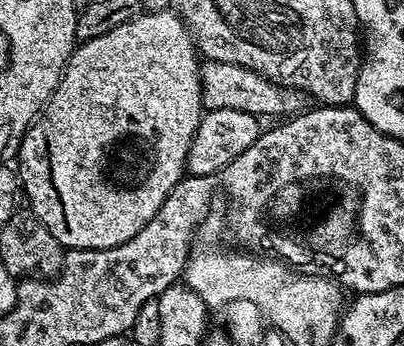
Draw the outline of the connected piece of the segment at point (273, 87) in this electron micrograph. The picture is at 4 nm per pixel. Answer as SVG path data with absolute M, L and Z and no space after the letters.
M205 60L201 64L201 103L211 112L243 110L258 118L264 116L288 118L298 112L306 111L307 108L306 97L296 88L283 88L280 84L268 80L266 76L259 75L255 70L218 60Z

